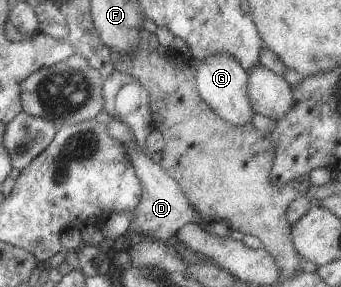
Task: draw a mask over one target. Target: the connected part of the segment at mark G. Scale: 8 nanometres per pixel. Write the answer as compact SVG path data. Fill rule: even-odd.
M226 53L206 57L203 61L190 61L195 70L195 89L200 98L223 121L242 126L251 122L253 110L247 95L247 72L240 63Z

